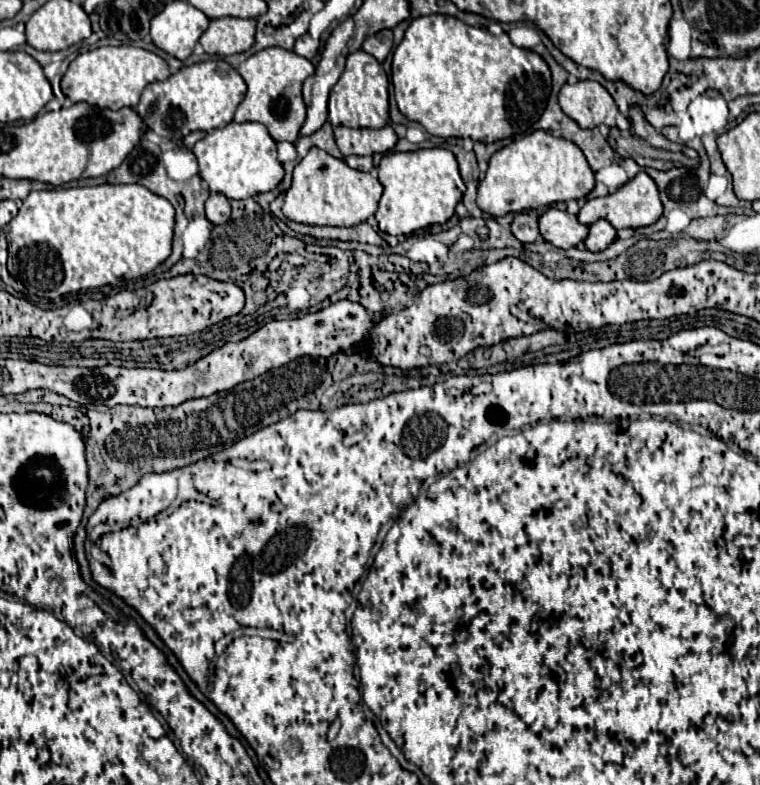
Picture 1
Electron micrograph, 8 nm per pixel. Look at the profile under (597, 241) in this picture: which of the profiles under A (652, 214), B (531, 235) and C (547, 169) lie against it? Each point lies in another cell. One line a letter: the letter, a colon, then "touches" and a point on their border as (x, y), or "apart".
A: touches (605, 220)
B: apart
C: apart

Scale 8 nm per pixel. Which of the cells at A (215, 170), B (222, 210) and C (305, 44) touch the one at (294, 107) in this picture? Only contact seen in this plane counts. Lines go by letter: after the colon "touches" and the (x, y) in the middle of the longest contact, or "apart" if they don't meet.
A: touches (261, 124)
B: apart
C: touches (299, 55)

